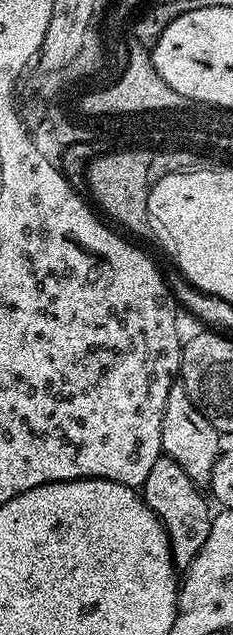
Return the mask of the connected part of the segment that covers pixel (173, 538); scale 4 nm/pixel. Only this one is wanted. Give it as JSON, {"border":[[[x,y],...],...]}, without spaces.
{"border":[[[163,455],[155,463],[155,467],[151,467],[151,472],[147,475],[143,486],[143,496],[147,507],[151,507],[151,511],[160,519],[161,525],[167,531],[174,566],[181,571],[188,569],[195,555],[199,555],[199,547],[207,543],[207,535],[211,535],[214,514],[209,513],[210,502],[206,494],[194,481],[187,479],[187,471],[183,471],[179,463]]]}

